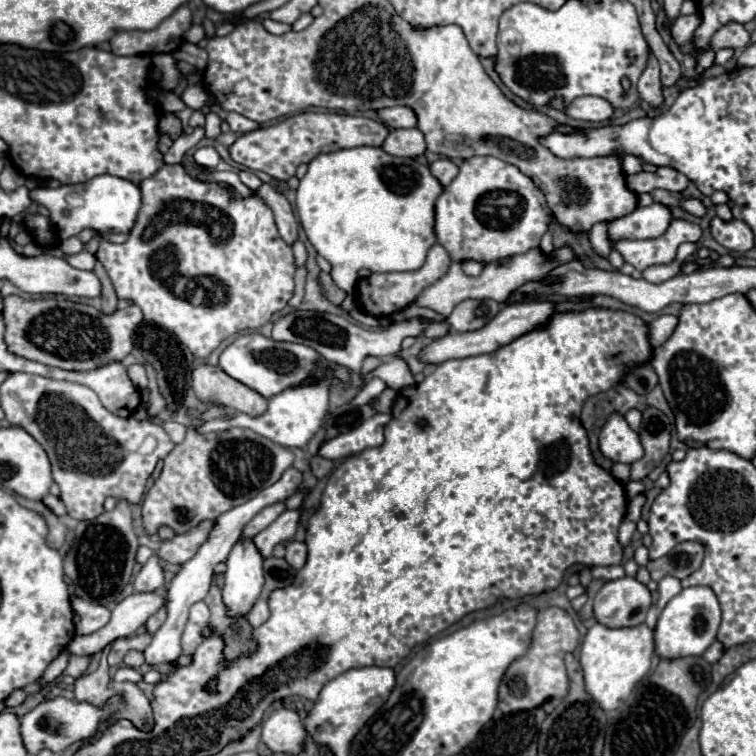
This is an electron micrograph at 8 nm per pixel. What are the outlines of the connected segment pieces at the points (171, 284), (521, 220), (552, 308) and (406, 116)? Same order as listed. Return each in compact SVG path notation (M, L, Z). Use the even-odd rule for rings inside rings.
M166 164L162 170L158 170L158 174L154 174L152 178L146 178L140 184L140 192L142 192L142 206L140 206L136 224L130 230L126 242L114 244L114 242L108 242L102 234L96 234L94 238L100 242L98 252L96 252L96 258L106 268L106 272L108 272L108 276L110 276L114 288L116 288L116 294L120 298L128 298L136 306L140 306L142 312L144 312L144 320L146 322L154 322L156 326L162 326L162 328L168 328L170 332L174 332L180 338L180 342L186 344L196 358L208 358L208 354L214 348L218 348L218 344L222 340L226 340L228 336L232 336L236 332L264 326L266 322L270 322L272 314L280 312L288 304L288 300L294 296L294 272L296 272L296 264L294 264L292 248L280 238L278 228L274 224L272 210L256 194L252 198L238 200L232 194L226 194L226 190L222 190L220 184L216 184L216 182L210 184L210 182L200 182L200 180L190 178L186 174L186 170L184 170L182 164L174 164L174 166L168 166Z
M472 156L462 162L458 176L444 188L444 192L436 200L436 242L446 248L452 262L480 262L494 264L502 262L510 256L526 254L536 248L548 224L552 222L552 214L546 206L544 194L526 178L516 166L506 164L494 156Z
M546 300L504 306L482 330L474 330L470 334L446 334L444 338L438 338L430 346L426 346L420 354L420 358L424 362L442 364L446 358L468 358L468 356L478 356L478 354L490 354L490 352L514 342L522 334L528 334L532 330L538 330L538 328L546 326L550 322L550 318L554 316L554 312L556 312L556 304L546 302Z
M394 106L394 108L382 108L378 110L380 120L392 130L392 128L414 128L418 118L412 108L408 106Z

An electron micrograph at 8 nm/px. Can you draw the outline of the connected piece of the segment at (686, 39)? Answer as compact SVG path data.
M690 14L690 16L678 16L676 18L676 22L674 22L674 26L672 26L672 36L674 36L674 40L682 46L682 50L684 52L694 52L692 50L692 46L690 46L690 38L692 38L692 34L694 34L694 28L698 26L698 22L700 22L700 18L698 18L698 14Z

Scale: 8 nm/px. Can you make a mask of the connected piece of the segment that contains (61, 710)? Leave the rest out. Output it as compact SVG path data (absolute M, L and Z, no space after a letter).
M66 698L44 700L32 712L28 712L26 716L22 716L20 732L22 732L24 746L26 746L28 754L38 754L44 748L62 754L72 742L92 738L96 734L96 728L100 726L100 722L106 720L118 708L120 708L120 698L108 700L108 704L102 710L94 708L88 702L76 702L76 700L66 700Z

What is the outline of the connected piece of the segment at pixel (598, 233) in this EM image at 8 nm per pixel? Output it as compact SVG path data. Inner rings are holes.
M596 224L592 230L590 230L590 246L594 250L594 254L598 254L600 258L608 258L612 246L610 246L610 240L608 240L608 228L606 224Z

